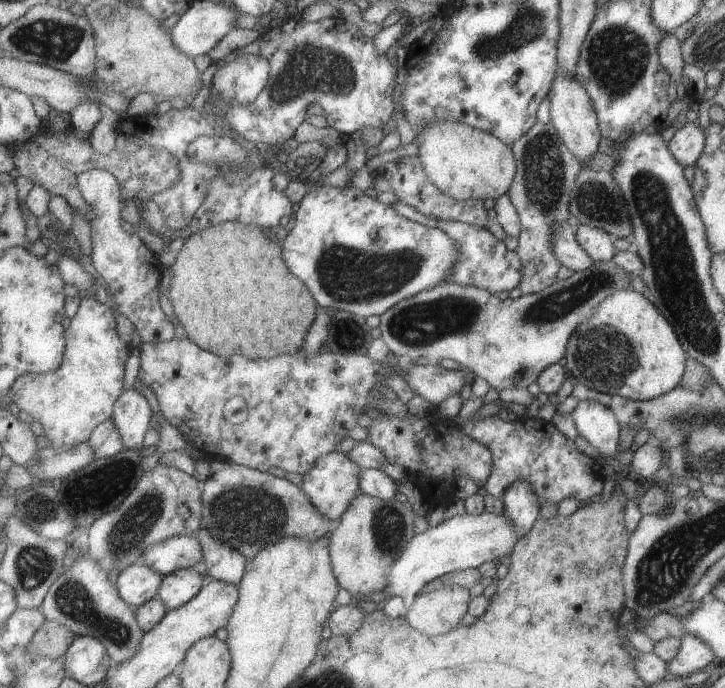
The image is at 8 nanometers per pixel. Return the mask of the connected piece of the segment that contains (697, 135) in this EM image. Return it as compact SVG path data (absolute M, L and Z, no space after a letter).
M687 122L683 128L676 131L672 139L667 142L672 156L683 167L693 167L705 147L705 134L698 122Z

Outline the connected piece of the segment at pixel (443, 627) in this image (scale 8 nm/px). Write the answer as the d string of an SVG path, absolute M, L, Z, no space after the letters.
M445 586L411 599L405 618L426 636L448 634L461 624L471 600L469 588Z

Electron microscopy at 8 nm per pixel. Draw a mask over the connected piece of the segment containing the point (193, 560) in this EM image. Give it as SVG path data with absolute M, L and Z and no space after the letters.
M180 535L150 546L142 563L166 576L177 570L199 567L205 558L206 552L198 536Z

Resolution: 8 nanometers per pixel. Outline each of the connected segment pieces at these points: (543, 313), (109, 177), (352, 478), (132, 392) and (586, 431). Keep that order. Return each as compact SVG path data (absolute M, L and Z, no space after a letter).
M613 259L606 262L595 261L582 272L574 272L565 280L558 280L544 290L517 299L500 300L495 294L476 286L442 282L432 288L423 290L413 297L401 300L380 315L380 332L390 351L398 356L408 356L416 363L438 364L444 358L461 364L476 376L484 378L497 391L513 388L527 388L538 380L538 376L548 366L563 362L566 347L574 330L586 322L596 306L612 296L618 290L631 288L630 274L620 268Z
M94 169L79 175L79 185L84 196L94 208L98 218L92 223L92 236L94 242L93 262L102 278L112 292L111 304L116 306L120 314L126 314L138 326L140 334L144 336L146 343L166 342L176 338L176 326L172 318L164 312L162 308L162 292L160 292L160 282L162 282L163 265L159 260L159 254L154 252L149 244L140 236L138 232L130 233L124 230L125 221L122 219L124 210L123 188L120 180L115 174L106 169Z
M336 451L322 456L312 472L303 474L302 490L312 498L314 506L328 518L340 522L352 506L352 502L364 491L362 489L364 468L352 460L350 453Z
M130 388L118 400L114 422L122 434L128 450L142 450L148 430L154 422L154 408L150 400L134 388Z
M582 400L571 414L580 435L584 436L601 456L617 463L622 426L614 411L599 402Z

